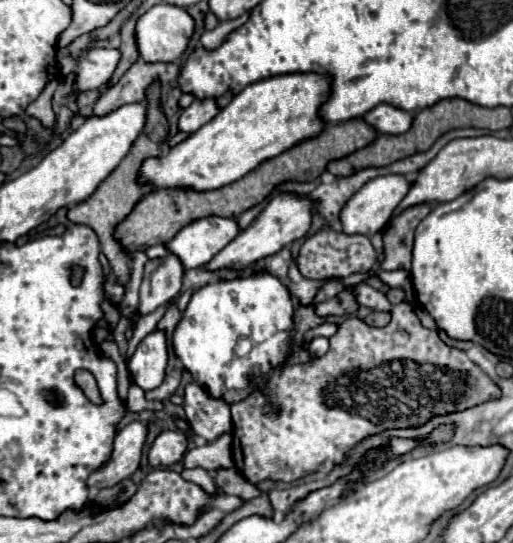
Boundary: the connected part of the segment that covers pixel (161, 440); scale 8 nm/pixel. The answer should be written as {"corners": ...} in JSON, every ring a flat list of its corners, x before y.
{"corners":[[164,430,156,436,154,444,148,450,148,462,154,468,166,468,176,464,188,448,188,438,184,432,170,432]]}

